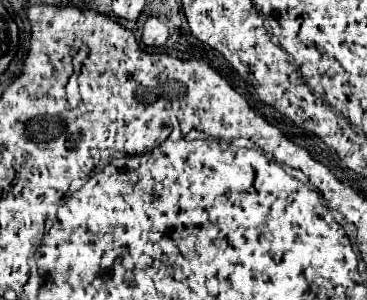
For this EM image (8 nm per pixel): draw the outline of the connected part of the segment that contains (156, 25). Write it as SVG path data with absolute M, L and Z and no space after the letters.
M150 15L144 23L144 29L142 29L144 45L160 47L166 43L166 39L168 39L168 27L156 15Z

